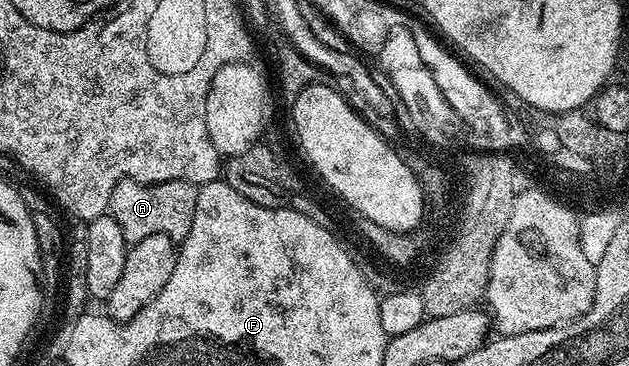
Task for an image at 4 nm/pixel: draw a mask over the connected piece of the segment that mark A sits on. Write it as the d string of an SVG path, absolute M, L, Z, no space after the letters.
M122 179L109 197L109 214L117 225L121 225L121 233L127 238L128 244L141 241L141 237L153 237L153 233L182 241L193 225L198 192L199 187L189 181L138 183L132 179Z

